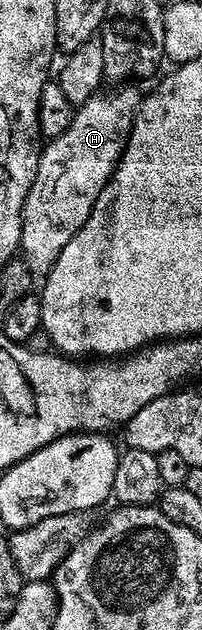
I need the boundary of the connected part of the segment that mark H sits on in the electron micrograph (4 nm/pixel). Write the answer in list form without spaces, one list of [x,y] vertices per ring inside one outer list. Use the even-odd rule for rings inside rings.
[[[125,85],[120,89],[109,89],[104,93],[98,93],[86,103],[80,104],[73,112],[71,125],[59,137],[48,140],[44,144],[41,160],[35,173],[35,181],[31,181],[31,189],[25,198],[25,204],[21,210],[21,246],[20,258],[24,259],[27,269],[34,277],[44,277],[50,269],[59,261],[59,253],[63,253],[67,241],[83,229],[87,217],[91,217],[91,209],[103,189],[103,185],[109,182],[113,170],[121,159],[121,148],[129,140],[129,134],[133,128],[133,118],[137,115],[137,109],[141,106],[142,92]]]

